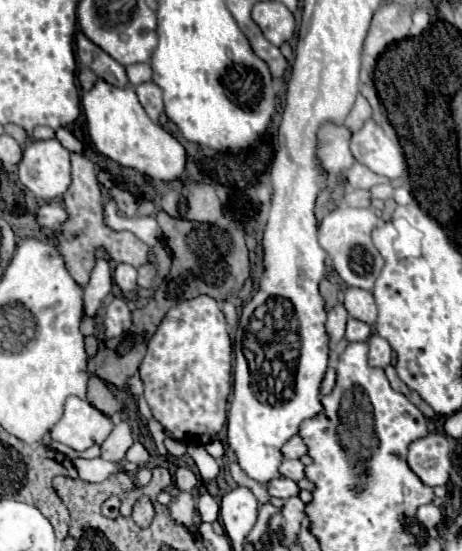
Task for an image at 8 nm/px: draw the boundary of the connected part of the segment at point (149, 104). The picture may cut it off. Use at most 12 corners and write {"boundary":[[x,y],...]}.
{"boundary":[[152,81],[134,91],[152,121],[158,121],[162,91]]}

